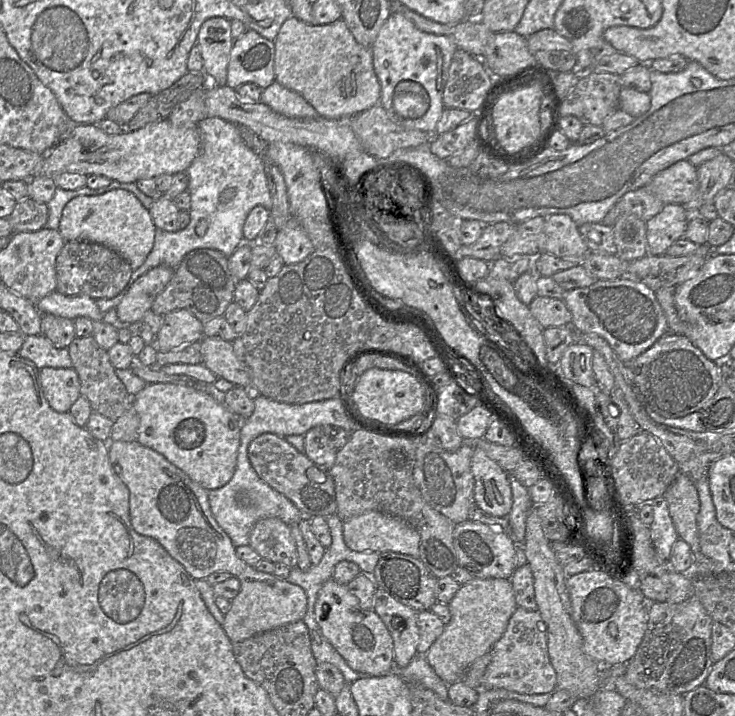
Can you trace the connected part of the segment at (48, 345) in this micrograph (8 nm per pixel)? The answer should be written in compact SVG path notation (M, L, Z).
M42 333L25 336L17 354L31 360L38 369L43 367L71 368L72 360L68 348L57 348Z

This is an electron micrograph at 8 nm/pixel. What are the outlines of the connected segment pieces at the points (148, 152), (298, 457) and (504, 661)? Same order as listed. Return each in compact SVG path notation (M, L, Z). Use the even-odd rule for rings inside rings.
M168 119L150 123L135 130L127 130L117 135L105 133L96 124L78 124L70 136L58 142L44 155L43 161L36 166L33 177L55 176L59 173L69 172L84 175L103 175L112 181L120 183L135 183L142 179L156 178L162 174L175 175L186 172L200 150L200 134L198 127L175 126Z
M272 433L257 436L248 446L248 458L257 475L287 497L302 513L303 519L336 514L335 485L329 471L298 452L283 437Z
M517 606L506 630L491 648L491 660L482 679L482 689L503 688L520 694L546 694L557 689L556 672L547 646L547 626L540 612Z

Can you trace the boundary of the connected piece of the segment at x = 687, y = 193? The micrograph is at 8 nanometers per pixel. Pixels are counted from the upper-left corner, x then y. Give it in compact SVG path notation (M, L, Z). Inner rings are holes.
M680 160L657 173L648 190L663 204L689 206L698 190L697 167L688 160Z

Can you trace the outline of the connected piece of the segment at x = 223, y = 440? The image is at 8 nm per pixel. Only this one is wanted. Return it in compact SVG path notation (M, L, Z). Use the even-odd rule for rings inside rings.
M149 383L133 396L132 406L140 421L136 439L139 443L163 455L206 490L218 489L231 480L236 468L244 419L224 403L196 389L193 383Z

